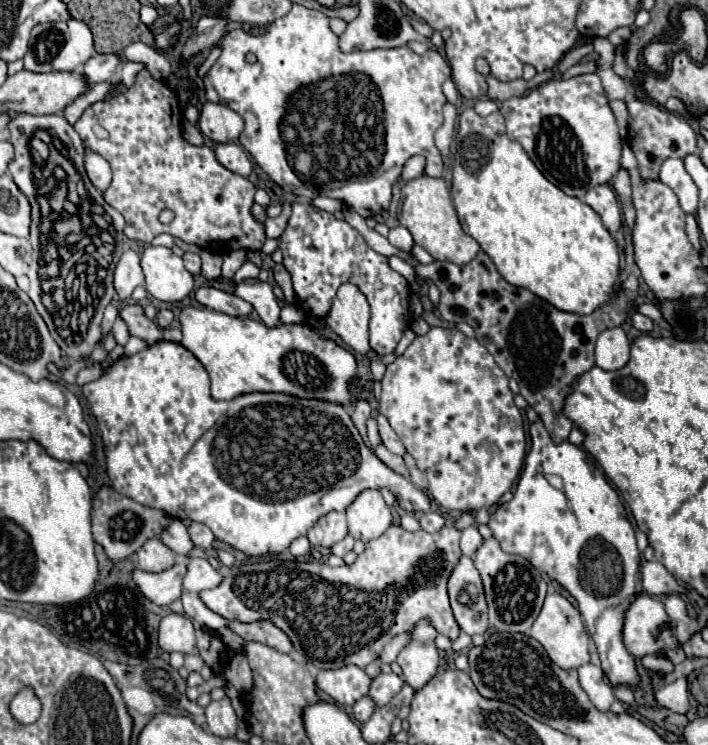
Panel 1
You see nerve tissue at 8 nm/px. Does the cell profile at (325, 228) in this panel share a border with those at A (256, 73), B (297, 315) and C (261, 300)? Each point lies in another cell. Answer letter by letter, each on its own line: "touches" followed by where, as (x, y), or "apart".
A: touches (301, 199)
B: touches (302, 310)
C: apart

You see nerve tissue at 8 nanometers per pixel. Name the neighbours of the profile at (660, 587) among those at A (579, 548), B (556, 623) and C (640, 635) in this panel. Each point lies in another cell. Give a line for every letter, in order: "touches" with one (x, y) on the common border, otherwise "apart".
A: touches (640, 571)
B: apart
C: touches (650, 594)

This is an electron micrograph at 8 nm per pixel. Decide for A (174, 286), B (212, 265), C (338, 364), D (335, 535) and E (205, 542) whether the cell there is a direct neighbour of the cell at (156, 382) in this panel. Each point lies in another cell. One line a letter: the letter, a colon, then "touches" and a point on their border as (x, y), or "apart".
A: apart
B: apart
C: touches (251, 392)
D: touches (312, 526)
E: touches (204, 524)

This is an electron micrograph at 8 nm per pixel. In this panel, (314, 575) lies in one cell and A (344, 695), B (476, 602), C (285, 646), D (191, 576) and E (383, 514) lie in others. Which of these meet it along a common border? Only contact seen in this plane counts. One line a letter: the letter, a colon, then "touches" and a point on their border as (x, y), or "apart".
A: touches (341, 667)
B: touches (448, 596)
C: touches (271, 622)
D: touches (214, 586)
E: touches (380, 534)

